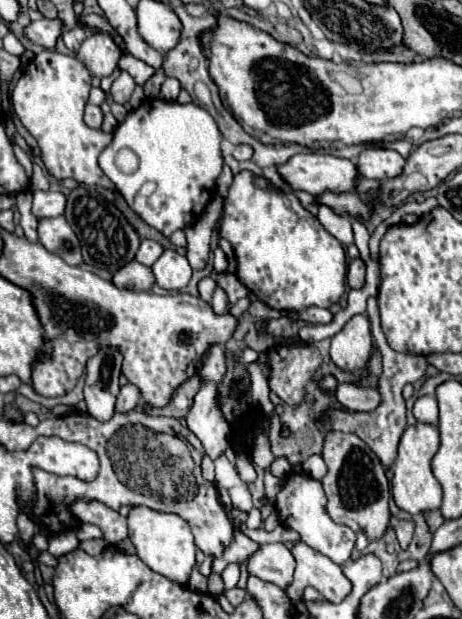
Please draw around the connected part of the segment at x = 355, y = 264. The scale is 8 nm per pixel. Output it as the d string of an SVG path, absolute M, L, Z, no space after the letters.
M361 258L359 260L351 260L349 272L347 272L347 282L355 290L365 286L365 262Z

